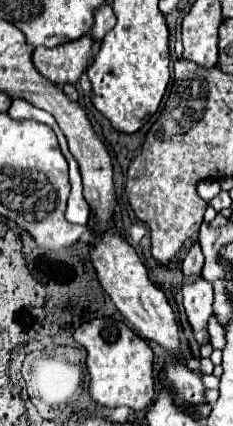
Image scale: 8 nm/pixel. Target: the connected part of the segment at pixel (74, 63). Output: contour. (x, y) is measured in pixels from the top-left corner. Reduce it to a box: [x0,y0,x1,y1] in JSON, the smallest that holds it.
[32,36,94,84]

